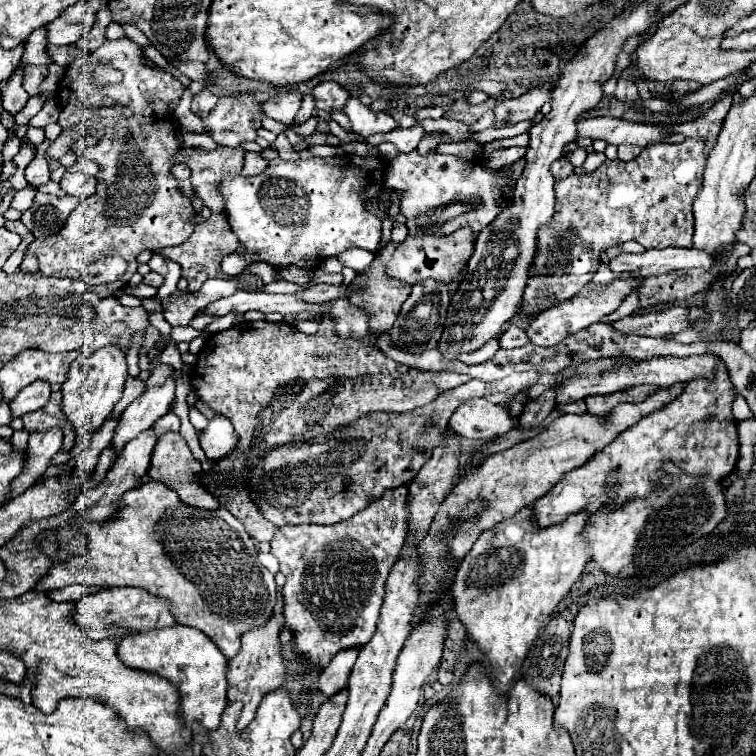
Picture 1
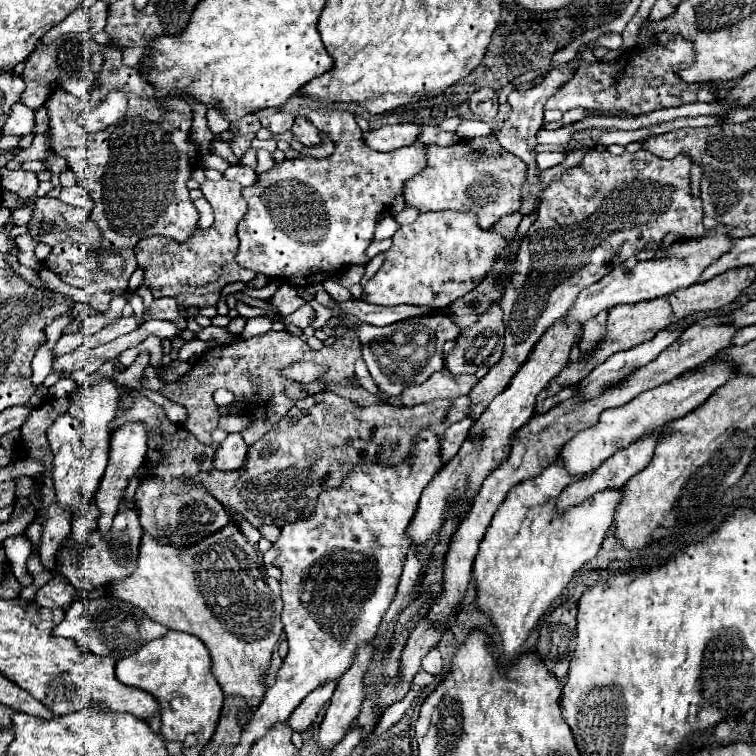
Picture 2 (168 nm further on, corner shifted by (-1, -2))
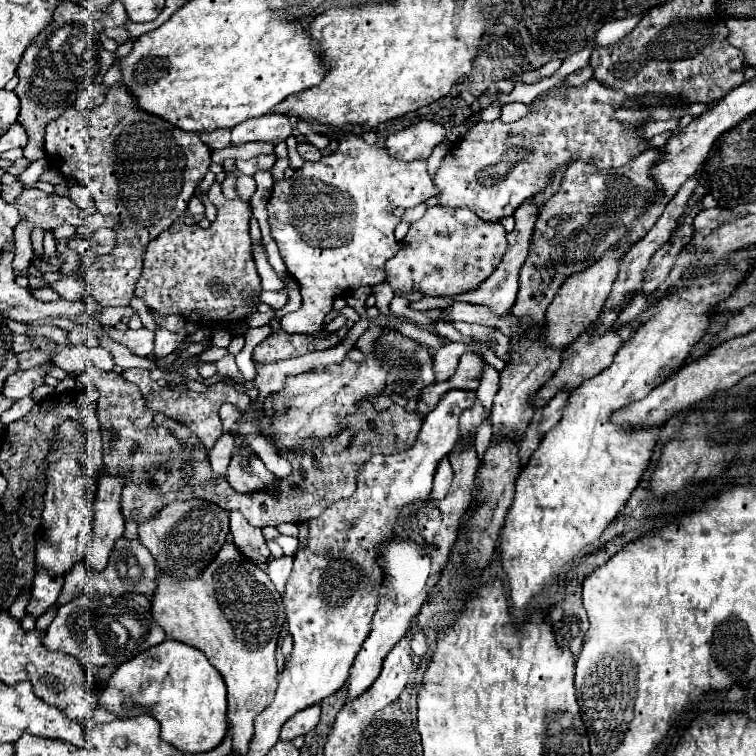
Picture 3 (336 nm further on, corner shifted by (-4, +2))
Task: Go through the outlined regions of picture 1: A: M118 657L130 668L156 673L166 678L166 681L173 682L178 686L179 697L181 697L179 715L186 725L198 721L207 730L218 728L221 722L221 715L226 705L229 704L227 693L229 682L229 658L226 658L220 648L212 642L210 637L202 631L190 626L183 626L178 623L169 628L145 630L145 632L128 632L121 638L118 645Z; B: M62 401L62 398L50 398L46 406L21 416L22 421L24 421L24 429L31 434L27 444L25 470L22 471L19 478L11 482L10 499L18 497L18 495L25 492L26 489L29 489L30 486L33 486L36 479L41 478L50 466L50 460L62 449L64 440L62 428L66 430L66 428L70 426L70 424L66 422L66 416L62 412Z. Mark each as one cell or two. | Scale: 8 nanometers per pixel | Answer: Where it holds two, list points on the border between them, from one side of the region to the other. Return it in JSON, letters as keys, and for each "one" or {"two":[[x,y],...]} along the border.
{"A":"one","B":{"two":[[61,428],[53,426],[48,429],[30,432]]}}

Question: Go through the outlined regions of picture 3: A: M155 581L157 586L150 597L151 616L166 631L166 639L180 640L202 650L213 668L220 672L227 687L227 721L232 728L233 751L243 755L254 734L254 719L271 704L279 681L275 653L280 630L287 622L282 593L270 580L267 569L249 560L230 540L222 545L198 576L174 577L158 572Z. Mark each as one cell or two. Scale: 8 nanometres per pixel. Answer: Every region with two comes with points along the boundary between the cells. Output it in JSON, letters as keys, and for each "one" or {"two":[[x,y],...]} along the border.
{"A":"one"}

